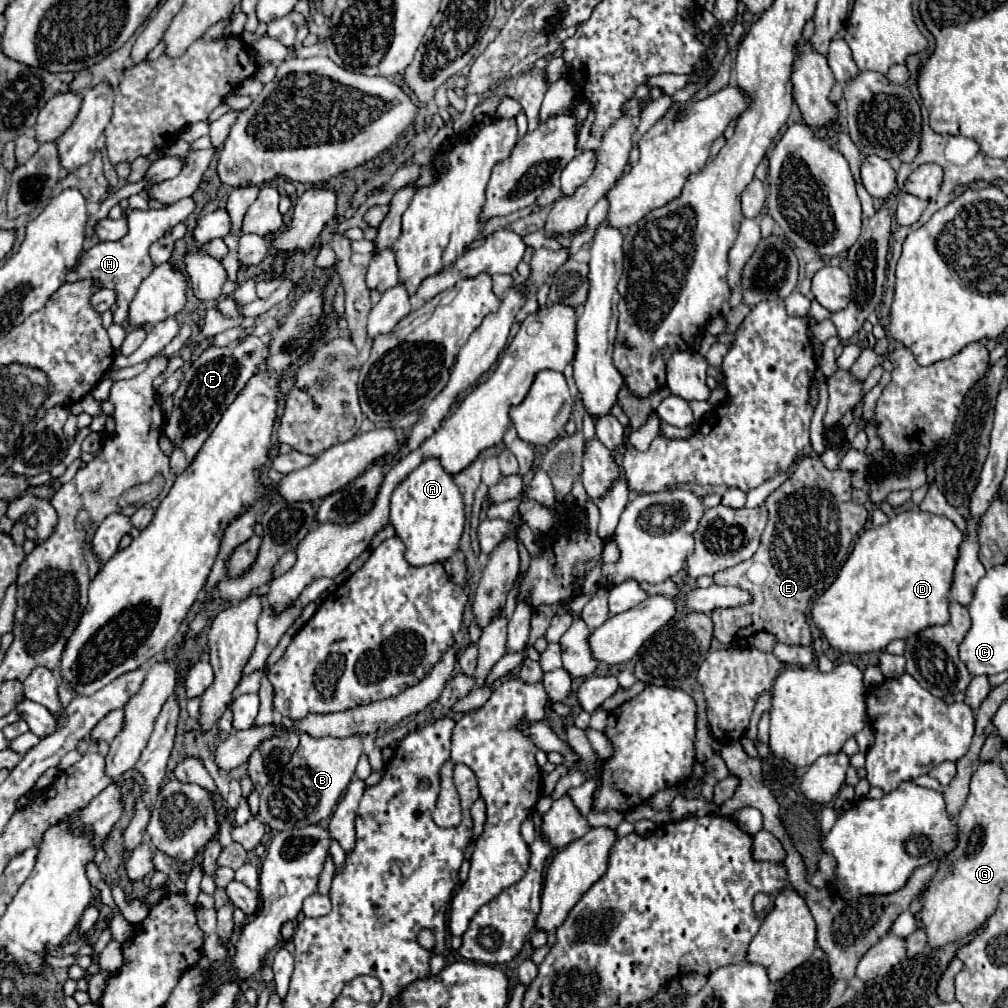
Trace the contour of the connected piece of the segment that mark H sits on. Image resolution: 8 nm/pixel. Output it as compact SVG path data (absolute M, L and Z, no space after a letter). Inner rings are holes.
M189 197L189 199L177 201L175 205L167 205L165 209L147 209L147 211L137 211L135 209L135 211L131 211L127 215L127 225L129 225L127 235L119 241L99 241L89 251L85 251L83 259L81 259L81 265L69 273L71 281L93 279L99 287L113 289L117 293L117 301L115 301L117 311L113 313L113 323L125 327L129 303L131 303L133 295L137 293L137 287L141 285L141 281L145 277L149 277L153 267L155 267L149 259L151 243L161 239L169 227L175 227L179 221L185 221L189 211L193 211L193 209L195 209L195 203Z

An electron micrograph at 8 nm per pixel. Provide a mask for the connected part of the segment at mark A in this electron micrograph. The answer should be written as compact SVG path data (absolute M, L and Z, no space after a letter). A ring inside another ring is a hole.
M435 457L425 459L395 487L391 495L389 521L407 547L405 559L415 567L437 561L443 563L455 553L465 525L463 497L459 487L453 483L453 477Z

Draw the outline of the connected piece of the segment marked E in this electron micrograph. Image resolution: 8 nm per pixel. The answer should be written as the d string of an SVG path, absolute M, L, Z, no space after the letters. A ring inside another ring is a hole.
M813 451L805 459L797 463L797 469L793 475L789 475L765 501L763 507L769 513L767 527L761 535L759 549L755 555L743 563L737 563L735 567L729 567L727 571L717 571L713 575L715 585L733 585L741 587L751 593L751 601L743 607L729 607L729 609L715 609L711 613L711 619L715 623L713 635L729 645L735 639L747 639L751 633L769 631L773 633L781 643L785 645L811 645L811 629L807 623L807 611L811 599L819 597L837 577L839 569L847 561L849 547L853 537L863 531L863 525L867 523L867 509L863 505L853 503L851 499L851 473L849 471L829 471L819 455Z

